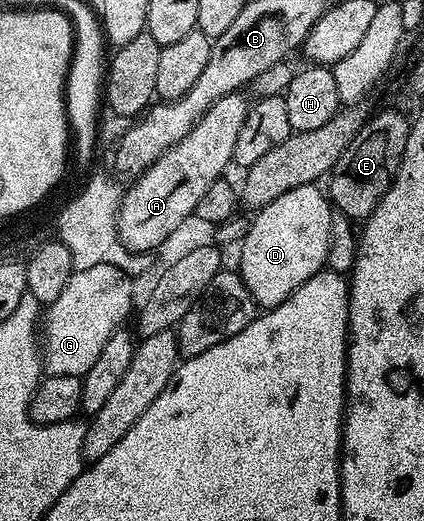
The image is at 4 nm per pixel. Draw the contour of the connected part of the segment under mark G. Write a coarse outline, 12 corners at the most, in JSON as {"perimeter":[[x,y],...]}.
{"perimeter":[[112,264],[74,271],[42,323],[50,375],[83,375],[134,307]]}

